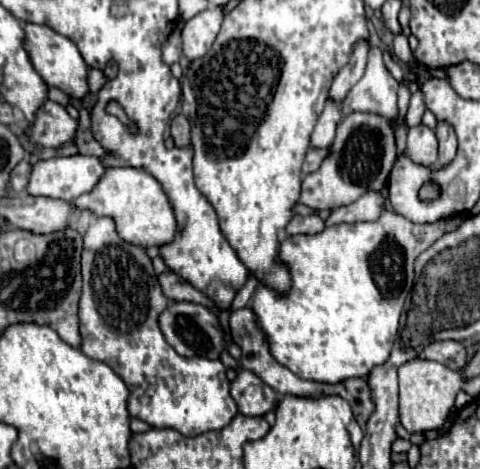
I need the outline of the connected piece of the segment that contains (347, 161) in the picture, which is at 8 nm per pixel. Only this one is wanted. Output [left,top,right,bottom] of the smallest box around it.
[298,112,396,210]

